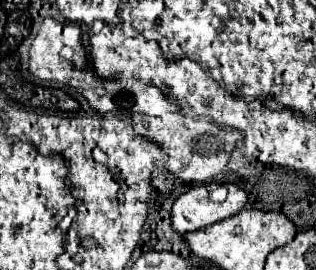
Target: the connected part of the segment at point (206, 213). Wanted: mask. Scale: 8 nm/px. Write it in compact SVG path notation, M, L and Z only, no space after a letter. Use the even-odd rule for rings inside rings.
M215 183L193 187L175 201L171 211L171 221L175 231L179 233L199 231L207 225L213 225L217 221L223 221L239 213L247 203L247 193L233 183L229 183L229 197L223 203L211 201L209 195L213 189Z

